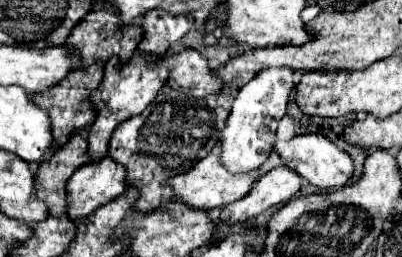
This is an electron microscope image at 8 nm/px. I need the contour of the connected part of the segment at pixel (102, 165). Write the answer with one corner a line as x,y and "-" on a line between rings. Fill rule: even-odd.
104,157
100,161
92,161
92,163
82,165
68,179
68,199
72,201
72,205
68,205
68,207
72,209
72,217
88,217
100,205
118,199
126,191
126,187
128,187
126,167
120,165
120,163
116,163
112,157

